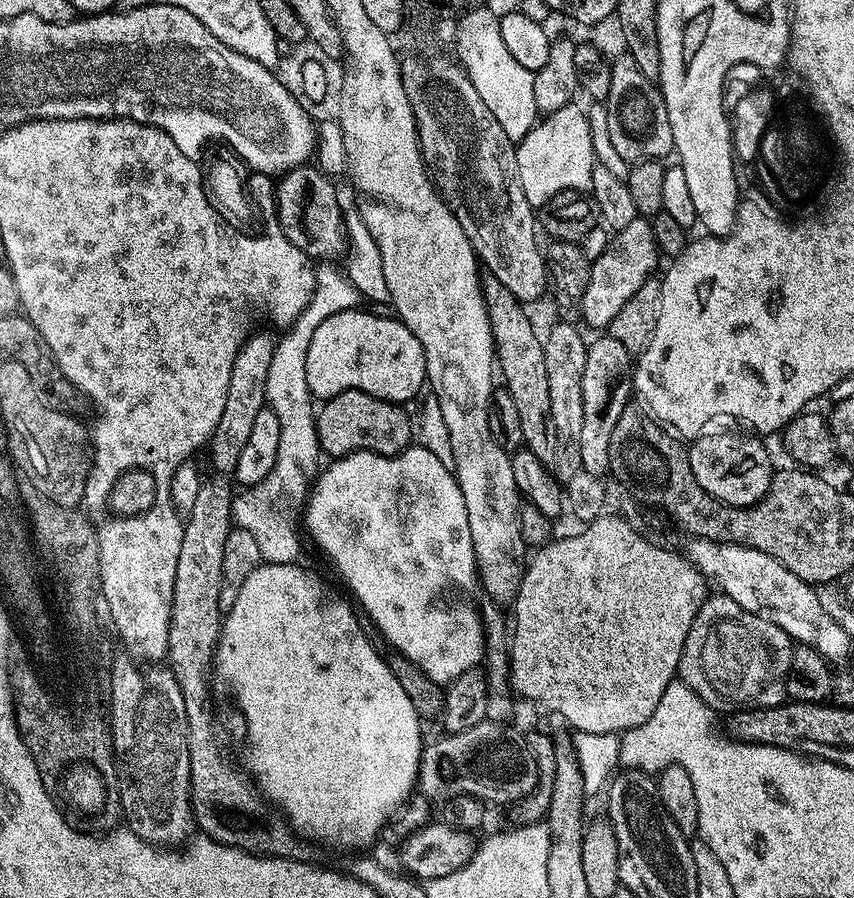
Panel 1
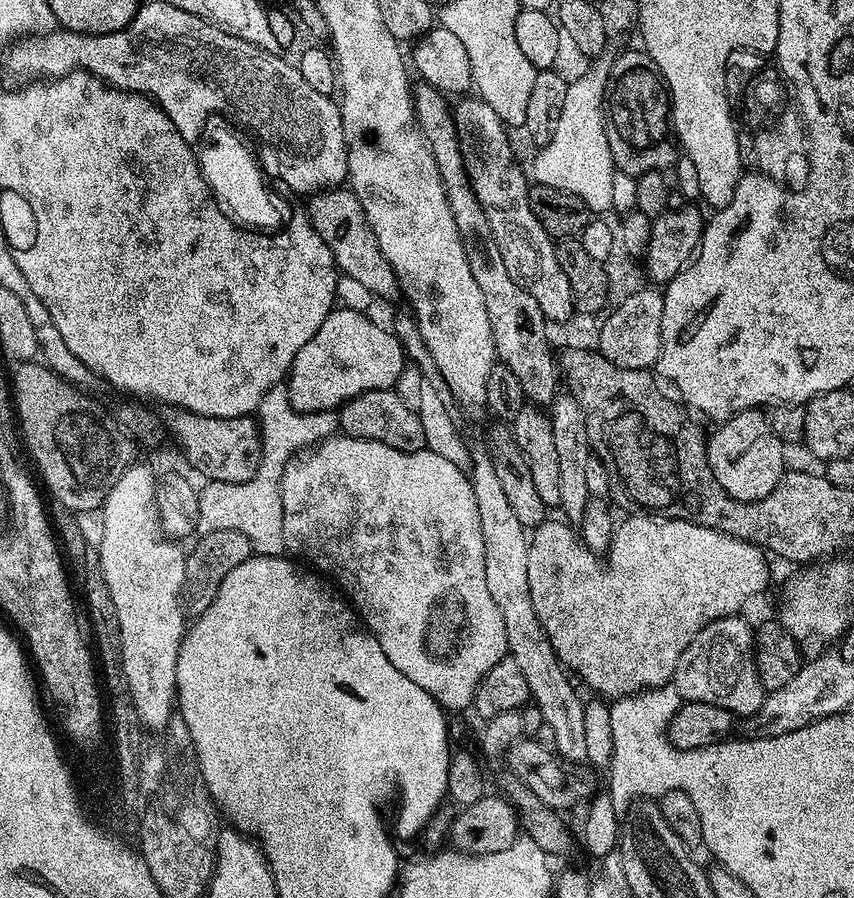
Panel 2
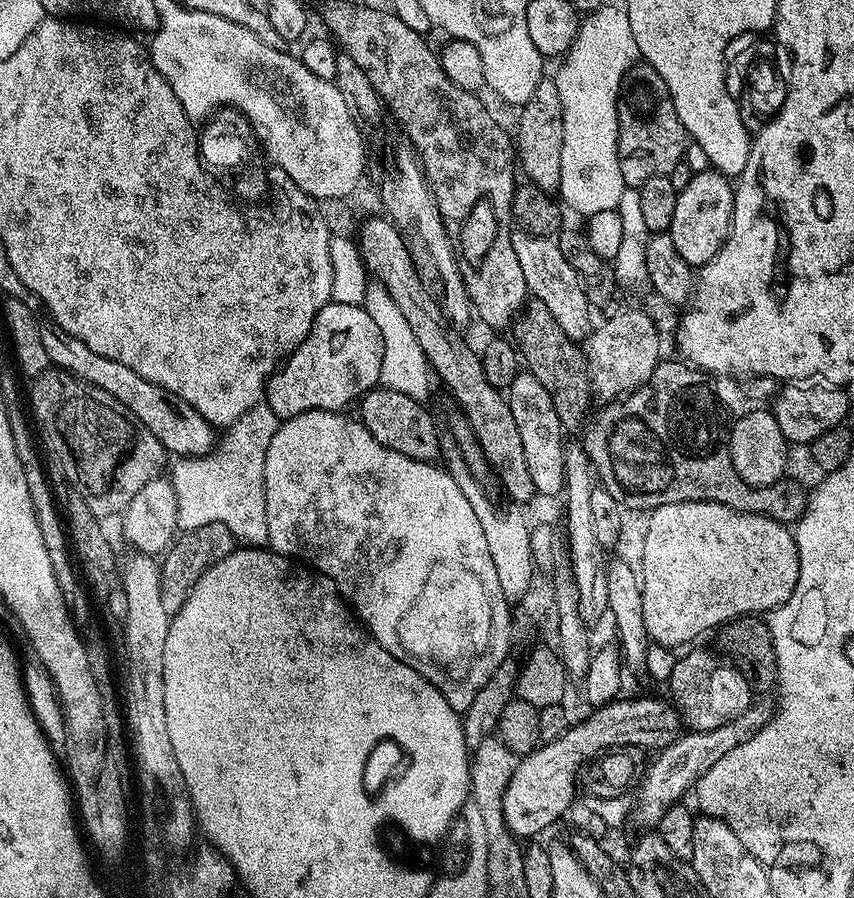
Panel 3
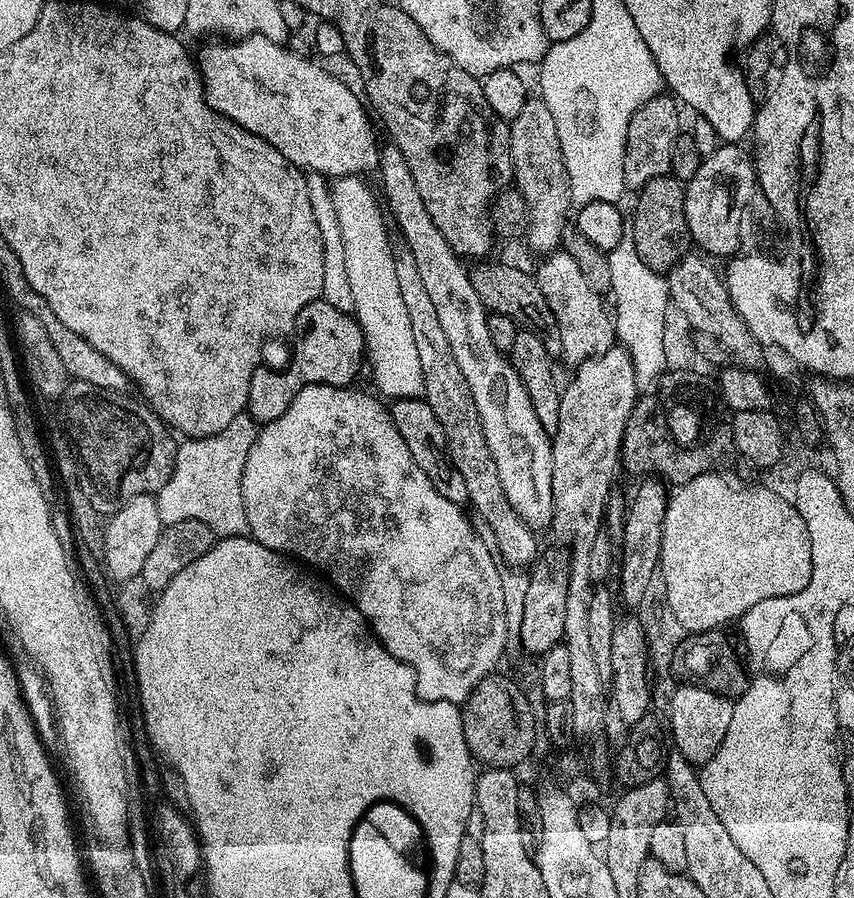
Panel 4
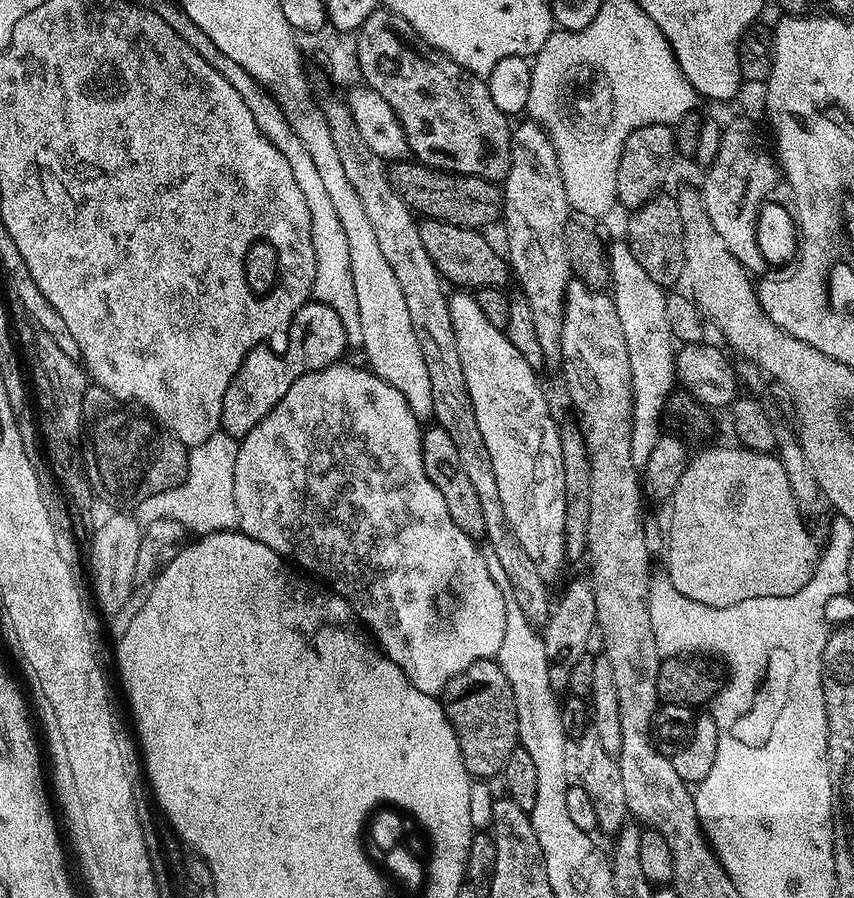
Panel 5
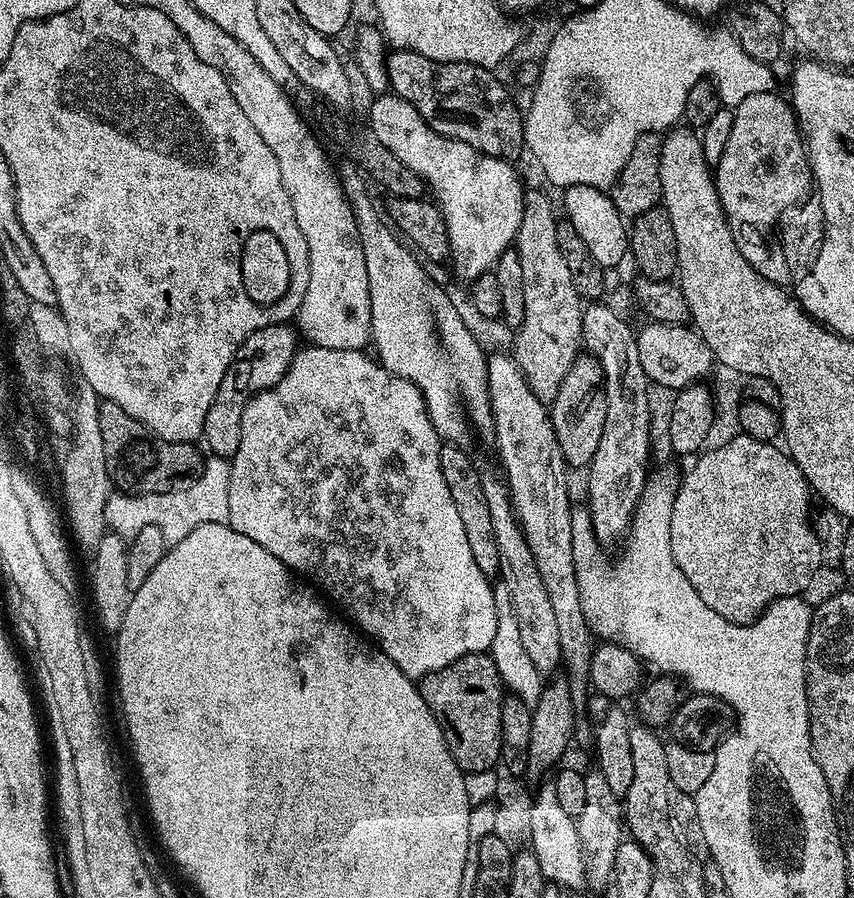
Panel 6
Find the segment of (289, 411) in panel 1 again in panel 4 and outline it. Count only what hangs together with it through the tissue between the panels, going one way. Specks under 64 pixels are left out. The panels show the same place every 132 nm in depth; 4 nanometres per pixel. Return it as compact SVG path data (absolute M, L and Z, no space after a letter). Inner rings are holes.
M245 414L234 418L234 422L230 422L226 430L218 430L218 434L210 434L197 440L185 439L179 445L172 477L158 494L161 521L177 524L183 520L197 520L210 526L210 530L220 538L245 535L248 532L248 519L242 502L242 474L246 470L246 458L250 454L250 446L254 446L257 431L256 421Z

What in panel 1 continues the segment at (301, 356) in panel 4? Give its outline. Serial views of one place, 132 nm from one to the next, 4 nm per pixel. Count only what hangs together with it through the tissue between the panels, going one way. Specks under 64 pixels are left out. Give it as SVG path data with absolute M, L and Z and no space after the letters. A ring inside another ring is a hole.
M360 311L336 313L326 318L314 331L306 353L306 385L310 386L313 397L320 402L346 390L362 390L391 404L407 405L407 400L421 395L420 387L423 389L426 384L426 358L422 354L422 342L418 342L418 338L414 338L414 334L410 334L408 327L398 318Z

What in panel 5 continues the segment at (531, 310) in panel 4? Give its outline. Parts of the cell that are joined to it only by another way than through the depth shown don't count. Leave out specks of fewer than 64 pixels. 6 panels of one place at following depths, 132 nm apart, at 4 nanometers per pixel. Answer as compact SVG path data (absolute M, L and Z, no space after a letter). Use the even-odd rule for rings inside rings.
M425 219L420 229L422 246L434 262L437 272L445 281L453 280L456 286L464 290L482 288L500 288L510 280L510 265L503 255L492 249L483 231L474 228L459 228L450 222Z

